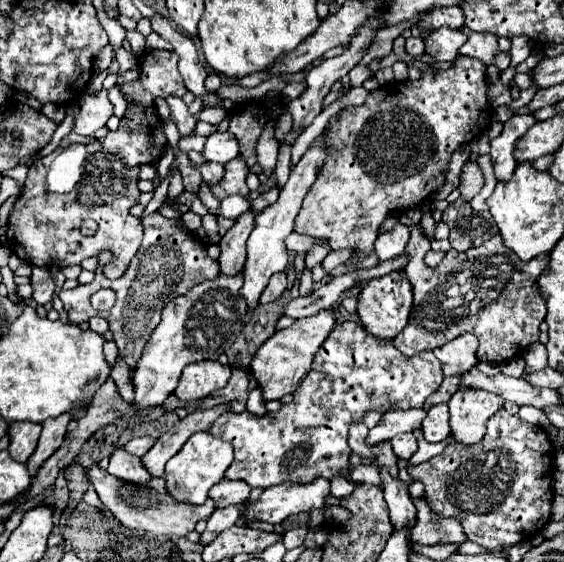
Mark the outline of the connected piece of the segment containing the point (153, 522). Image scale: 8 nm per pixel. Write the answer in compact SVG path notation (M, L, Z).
M92 466L88 470L88 480L94 484L102 504L114 514L116 520L120 520L126 528L132 530L144 530L152 534L176 534L176 536L186 536L196 528L198 520L210 518L210 514L216 510L214 500L210 498L206 504L184 504L174 500L164 484L164 478L154 478L150 484L132 484L132 482L120 482L120 478L114 478L106 470L100 470L98 466Z

